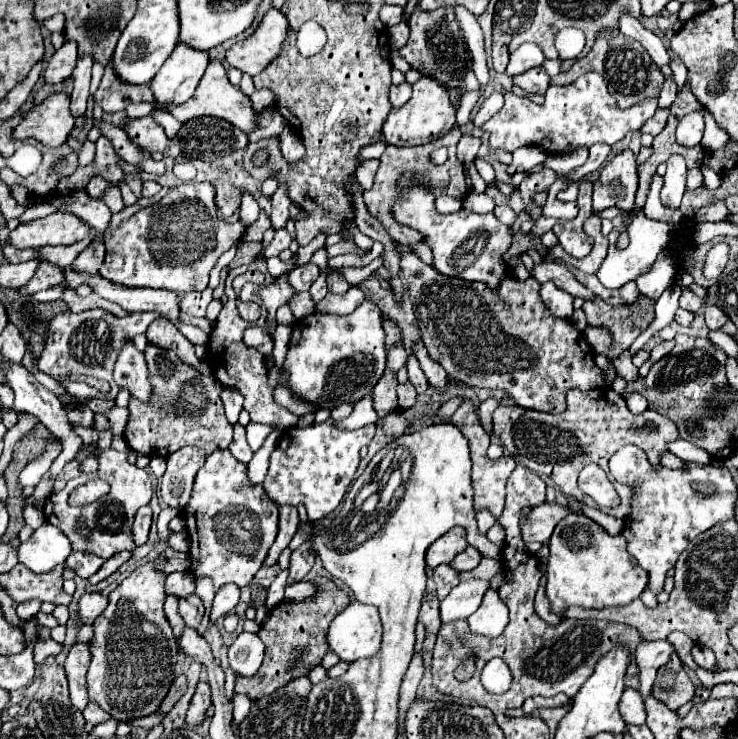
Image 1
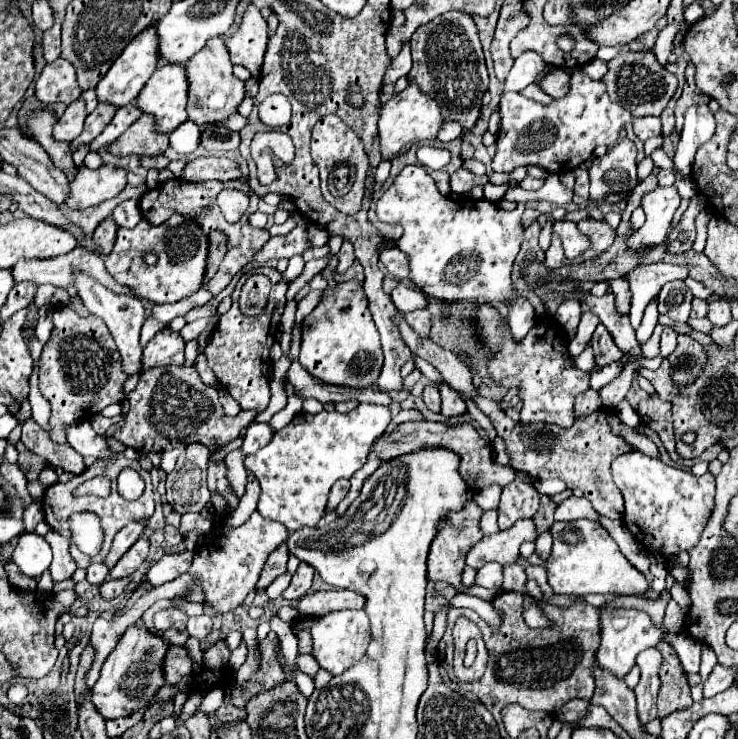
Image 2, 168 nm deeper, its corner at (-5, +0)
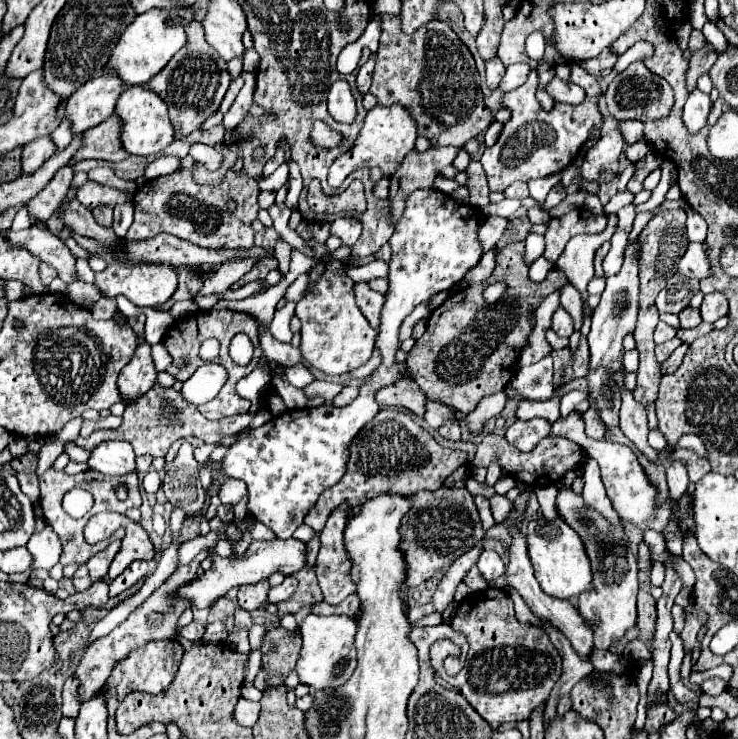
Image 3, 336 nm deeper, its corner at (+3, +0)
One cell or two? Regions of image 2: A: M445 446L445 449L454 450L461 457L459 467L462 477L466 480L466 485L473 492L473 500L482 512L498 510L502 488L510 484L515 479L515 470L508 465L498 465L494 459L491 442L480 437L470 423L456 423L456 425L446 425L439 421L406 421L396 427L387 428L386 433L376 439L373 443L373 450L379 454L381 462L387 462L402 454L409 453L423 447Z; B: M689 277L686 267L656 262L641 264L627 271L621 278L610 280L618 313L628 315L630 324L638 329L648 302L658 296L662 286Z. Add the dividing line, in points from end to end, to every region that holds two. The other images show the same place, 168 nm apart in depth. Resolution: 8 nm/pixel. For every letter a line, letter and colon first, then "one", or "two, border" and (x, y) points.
A: two, border (502, 487), (494, 483), (473, 492)
B: two, border (620, 278), (626, 282), (630, 293), (628, 314)

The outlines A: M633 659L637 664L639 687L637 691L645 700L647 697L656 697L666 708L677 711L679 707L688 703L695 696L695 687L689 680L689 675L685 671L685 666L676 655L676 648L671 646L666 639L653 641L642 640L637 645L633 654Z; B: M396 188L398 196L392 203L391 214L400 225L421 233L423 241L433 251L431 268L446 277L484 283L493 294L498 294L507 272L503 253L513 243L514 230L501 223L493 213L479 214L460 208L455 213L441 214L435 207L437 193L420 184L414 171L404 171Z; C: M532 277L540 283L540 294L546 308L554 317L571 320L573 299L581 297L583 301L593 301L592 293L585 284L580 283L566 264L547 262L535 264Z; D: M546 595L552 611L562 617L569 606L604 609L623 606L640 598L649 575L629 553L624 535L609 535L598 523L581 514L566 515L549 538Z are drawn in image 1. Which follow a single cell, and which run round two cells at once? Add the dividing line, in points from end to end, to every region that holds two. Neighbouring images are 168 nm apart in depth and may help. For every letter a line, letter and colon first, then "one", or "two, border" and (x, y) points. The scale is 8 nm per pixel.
A: two, border (675, 652), (656, 671), (651, 694)
B: one
C: two, border (541, 285), (544, 282), (551, 281), (574, 297)
D: one

